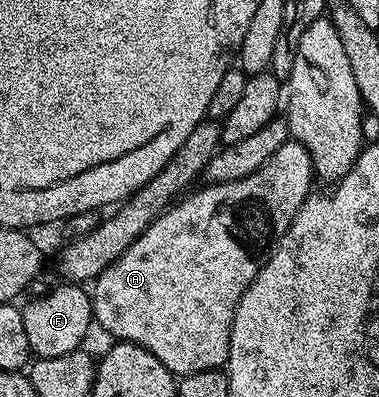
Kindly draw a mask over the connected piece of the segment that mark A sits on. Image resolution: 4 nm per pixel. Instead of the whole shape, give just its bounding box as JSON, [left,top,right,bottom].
[92,140,315,376]

